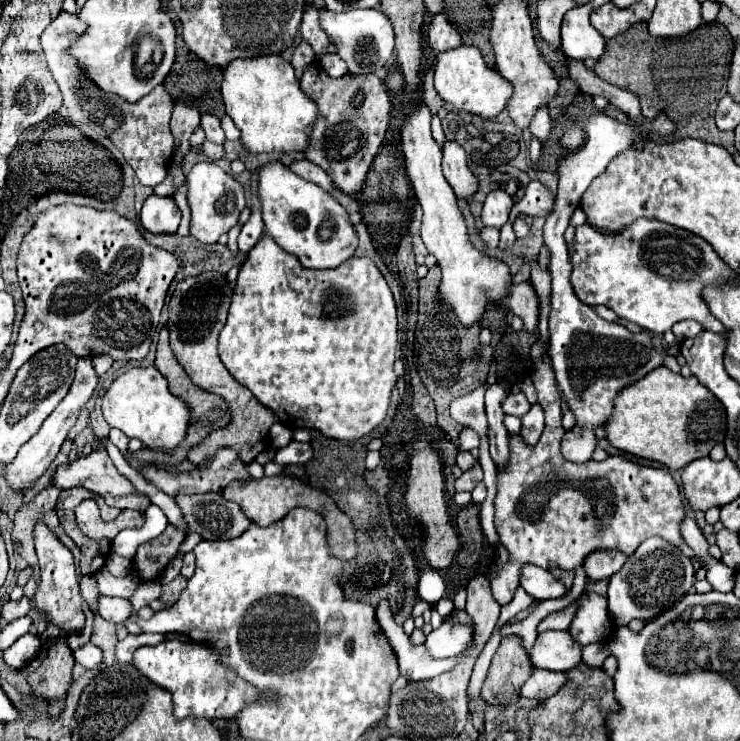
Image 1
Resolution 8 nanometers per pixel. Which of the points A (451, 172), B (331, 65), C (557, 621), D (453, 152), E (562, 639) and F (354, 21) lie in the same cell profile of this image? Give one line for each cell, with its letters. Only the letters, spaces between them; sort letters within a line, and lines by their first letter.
A D
B
C
E
F

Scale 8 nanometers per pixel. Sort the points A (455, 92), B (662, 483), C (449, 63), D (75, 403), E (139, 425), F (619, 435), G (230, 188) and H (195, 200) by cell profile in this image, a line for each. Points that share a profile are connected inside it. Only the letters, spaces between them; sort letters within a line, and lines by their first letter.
A C
B
D
E
F
G H

